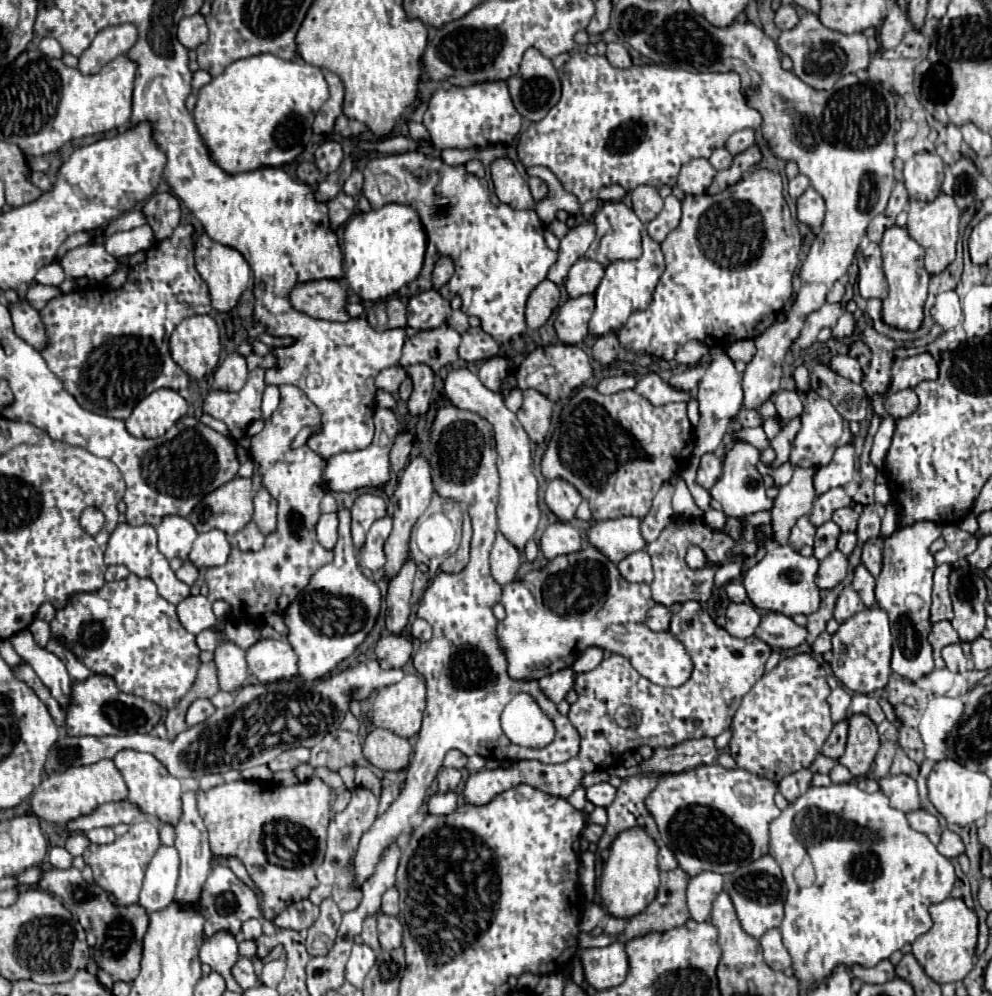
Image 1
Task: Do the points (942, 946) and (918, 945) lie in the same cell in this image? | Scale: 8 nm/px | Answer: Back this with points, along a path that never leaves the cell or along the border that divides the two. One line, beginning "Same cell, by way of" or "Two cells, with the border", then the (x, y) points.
Same cell, by way of (924, 940)

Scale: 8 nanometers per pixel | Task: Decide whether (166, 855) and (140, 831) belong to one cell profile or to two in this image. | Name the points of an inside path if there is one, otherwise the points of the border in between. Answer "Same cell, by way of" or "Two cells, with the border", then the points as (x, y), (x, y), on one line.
Two cells, with the border (141, 890), (149, 862), (153, 859), (158, 847), (162, 845)

